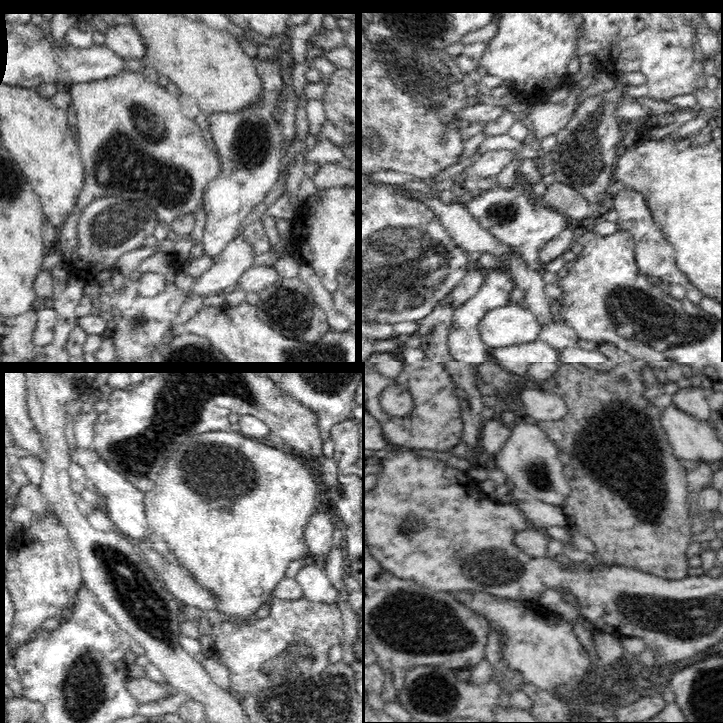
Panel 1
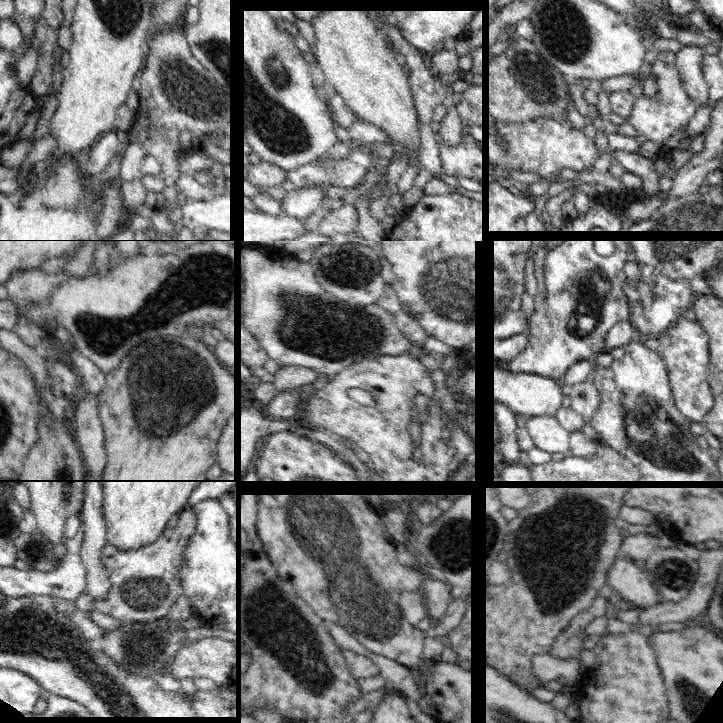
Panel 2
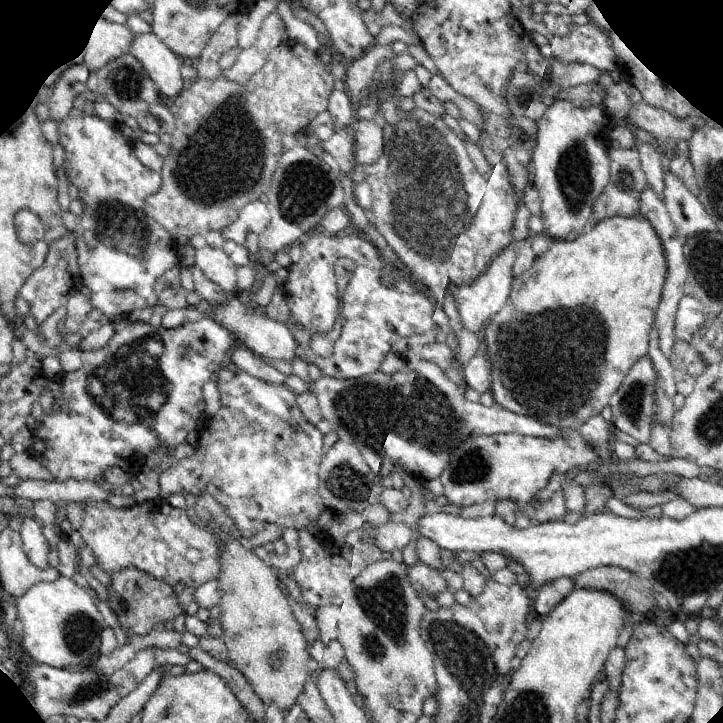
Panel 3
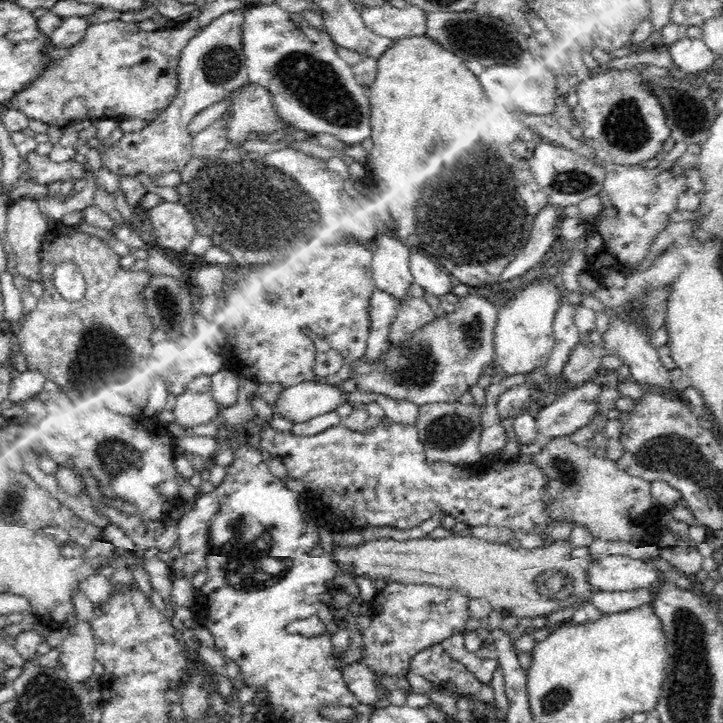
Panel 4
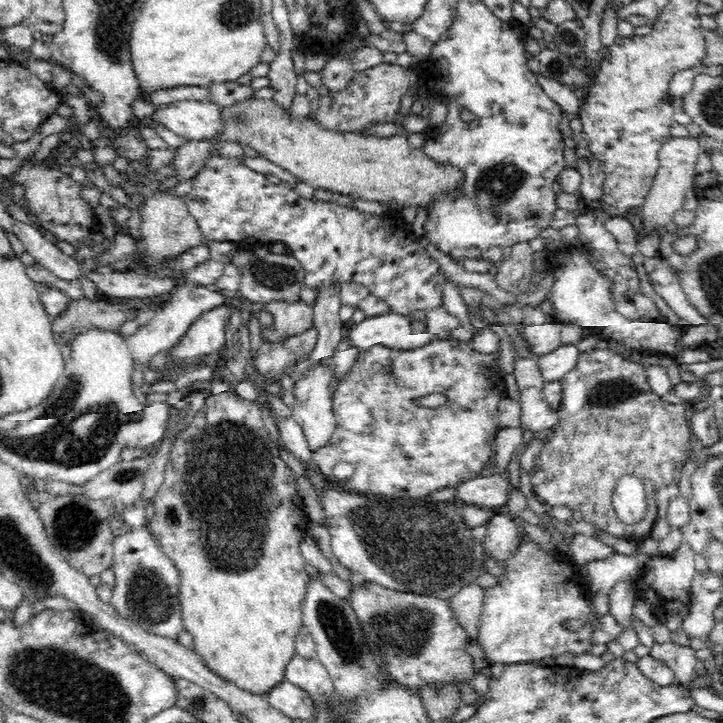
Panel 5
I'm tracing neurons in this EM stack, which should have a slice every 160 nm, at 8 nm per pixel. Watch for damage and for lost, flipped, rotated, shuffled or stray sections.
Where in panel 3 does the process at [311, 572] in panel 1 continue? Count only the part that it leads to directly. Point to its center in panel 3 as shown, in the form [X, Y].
[571, 161]

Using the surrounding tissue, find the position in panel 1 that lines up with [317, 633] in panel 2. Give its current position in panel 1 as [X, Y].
[445, 609]

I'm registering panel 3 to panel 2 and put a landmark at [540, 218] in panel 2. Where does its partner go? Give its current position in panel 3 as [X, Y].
[159, 459]

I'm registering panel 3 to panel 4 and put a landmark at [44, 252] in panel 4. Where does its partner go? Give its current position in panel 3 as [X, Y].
[275, 63]

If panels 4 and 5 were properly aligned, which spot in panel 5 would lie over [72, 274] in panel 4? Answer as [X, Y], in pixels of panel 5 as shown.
[632, 502]

